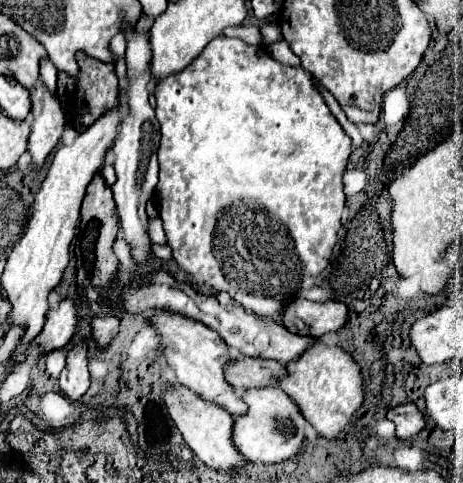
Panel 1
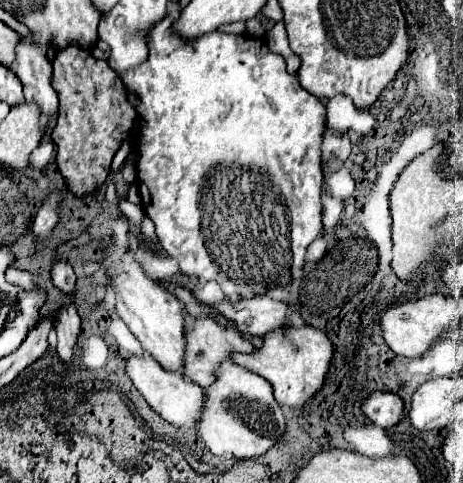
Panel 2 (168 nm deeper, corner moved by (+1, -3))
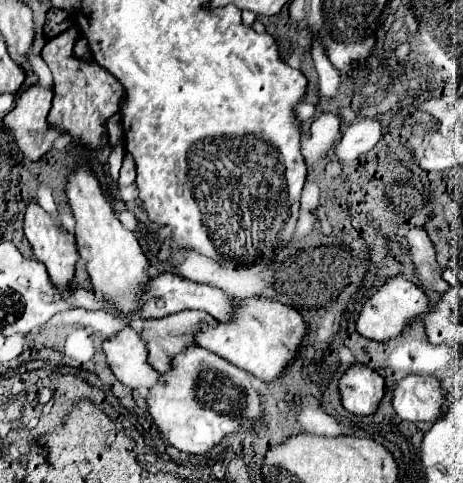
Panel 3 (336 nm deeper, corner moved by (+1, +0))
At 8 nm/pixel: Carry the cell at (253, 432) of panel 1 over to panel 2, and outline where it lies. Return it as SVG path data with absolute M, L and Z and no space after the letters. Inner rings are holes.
M234 361L222 363L216 381L206 387L206 405L198 433L214 455L230 453L236 459L254 459L264 455L278 443L286 431L286 417L274 399L274 391L266 379L238 367Z

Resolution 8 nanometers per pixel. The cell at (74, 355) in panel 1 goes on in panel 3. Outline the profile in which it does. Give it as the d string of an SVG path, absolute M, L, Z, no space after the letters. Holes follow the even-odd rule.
M34 200L26 204L22 230L24 230L24 236L28 238L28 242L30 242L32 250L34 250L36 260L46 266L52 282L54 282L58 288L66 290L68 284L70 284L70 280L74 278L74 264L76 264L76 260L78 260L76 244L74 244L72 234L66 232L64 228L60 228L60 226L54 222L54 218L52 218L46 210L42 210L42 208L38 206L38 202L34 202Z

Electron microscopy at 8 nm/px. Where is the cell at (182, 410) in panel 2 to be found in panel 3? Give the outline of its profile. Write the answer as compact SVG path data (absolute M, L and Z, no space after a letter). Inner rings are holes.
M126 326L114 338L104 340L102 350L108 366L122 384L148 390L158 380L158 372L146 360L146 346L132 326Z

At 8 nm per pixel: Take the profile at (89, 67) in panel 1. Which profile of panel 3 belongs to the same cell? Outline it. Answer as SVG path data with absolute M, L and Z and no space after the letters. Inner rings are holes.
M76 26L50 38L42 48L42 58L52 70L54 76L54 100L48 114L48 122L52 126L62 126L70 136L78 136L82 144L92 148L102 148L108 142L106 136L106 120L120 110L122 100L122 84L114 80L110 72L100 68L98 64L88 64L84 60L74 58L72 48L78 38Z

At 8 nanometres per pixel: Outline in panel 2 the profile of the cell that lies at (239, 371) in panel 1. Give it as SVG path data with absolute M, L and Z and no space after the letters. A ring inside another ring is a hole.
M186 313L186 371L184 375L200 387L208 387L214 381L218 367L232 357L232 353L250 353L254 347L232 329L222 329L212 319L196 319Z

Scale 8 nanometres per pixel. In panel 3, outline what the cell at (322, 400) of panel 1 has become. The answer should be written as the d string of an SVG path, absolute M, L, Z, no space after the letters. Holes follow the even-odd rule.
M234 298L234 314L228 322L218 320L216 326L206 324L194 334L198 346L226 358L238 368L250 372L262 382L272 382L280 378L284 368L296 358L302 338L306 334L306 324L298 310L284 306L270 298Z

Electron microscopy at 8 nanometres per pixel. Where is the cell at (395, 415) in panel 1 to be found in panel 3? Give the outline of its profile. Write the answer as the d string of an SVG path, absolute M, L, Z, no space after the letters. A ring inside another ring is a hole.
M352 364L338 380L342 406L352 414L368 416L378 410L384 396L384 378L364 364Z

